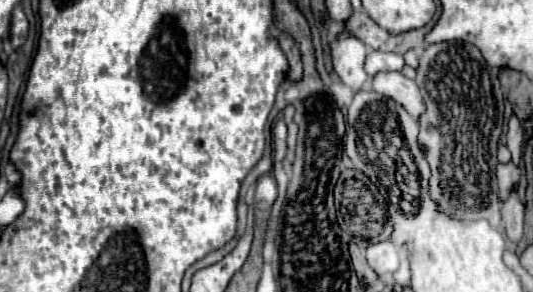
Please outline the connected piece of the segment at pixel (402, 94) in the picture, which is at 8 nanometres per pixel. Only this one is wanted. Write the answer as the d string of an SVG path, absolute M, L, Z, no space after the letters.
M386 72L378 74L372 80L372 86L376 92L382 92L384 96L390 96L394 102L402 104L410 116L416 120L426 112L426 104L422 100L422 94L414 80L408 80L400 72Z

